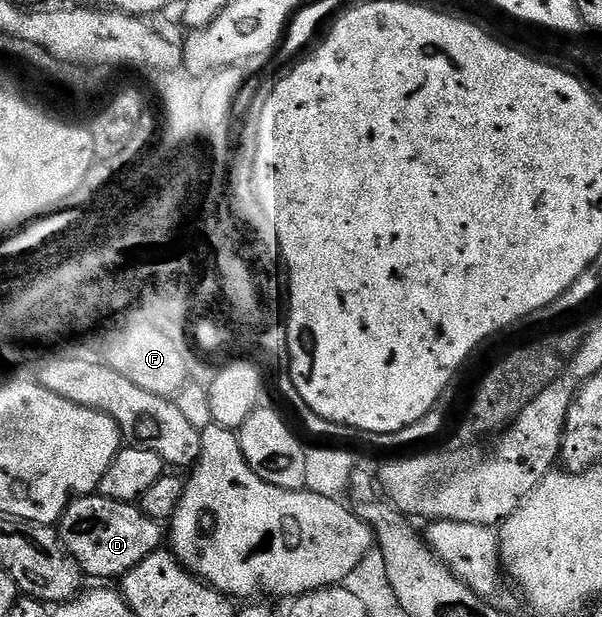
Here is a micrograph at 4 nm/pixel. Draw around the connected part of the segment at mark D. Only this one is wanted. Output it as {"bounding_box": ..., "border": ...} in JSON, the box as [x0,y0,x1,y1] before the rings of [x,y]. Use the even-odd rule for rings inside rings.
{"bounding_box":[57,492,165,579],"border":[[[98,492],[72,497],[57,523],[57,533],[63,547],[88,579],[122,579],[165,542],[164,527],[145,516],[138,504],[109,500]]]}

